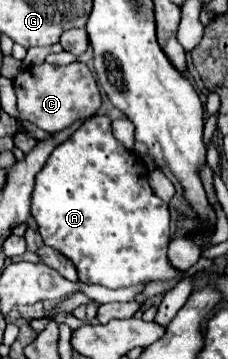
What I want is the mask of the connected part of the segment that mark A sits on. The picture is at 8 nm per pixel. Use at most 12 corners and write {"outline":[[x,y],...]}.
{"outline":[[94,115],[32,217],[84,283],[182,281],[170,211]]}

